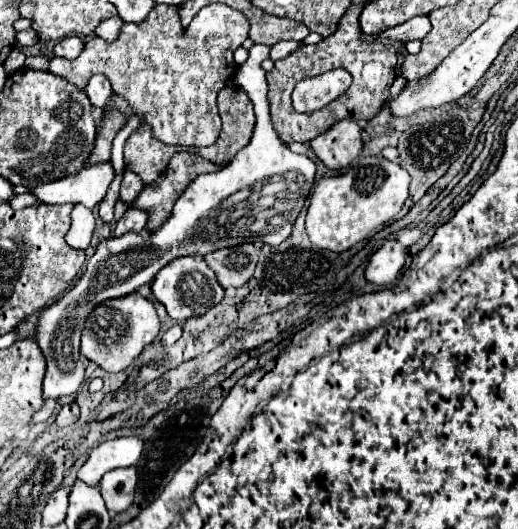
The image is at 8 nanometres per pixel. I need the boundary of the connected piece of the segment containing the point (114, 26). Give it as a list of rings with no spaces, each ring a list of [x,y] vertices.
[[[118,16],[106,18],[106,20],[102,20],[102,22],[96,26],[94,34],[96,34],[96,36],[102,36],[102,38],[108,40],[108,42],[110,42],[110,40],[116,40],[116,36],[118,36],[122,24],[124,24],[124,22],[122,22]]]

